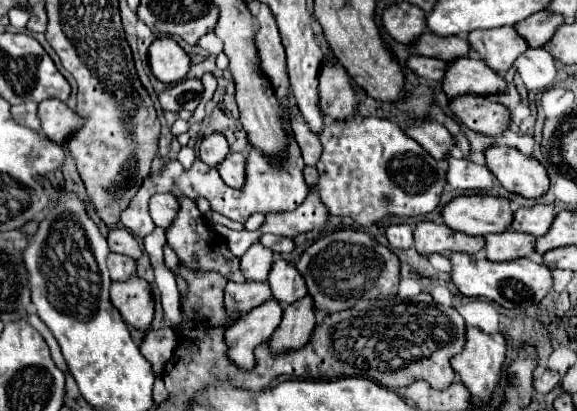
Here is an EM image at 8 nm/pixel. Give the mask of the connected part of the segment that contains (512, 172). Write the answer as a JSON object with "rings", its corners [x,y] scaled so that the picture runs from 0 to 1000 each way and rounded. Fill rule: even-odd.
{"rings":[[[847,355],[841,365],[841,389],[844,389],[844,409],[861,428],[868,453],[875,462],[882,462],[882,467],[903,472],[910,482],[934,482],[951,457],[948,414],[924,380],[913,380],[896,360],[886,360],[886,355]]]}

